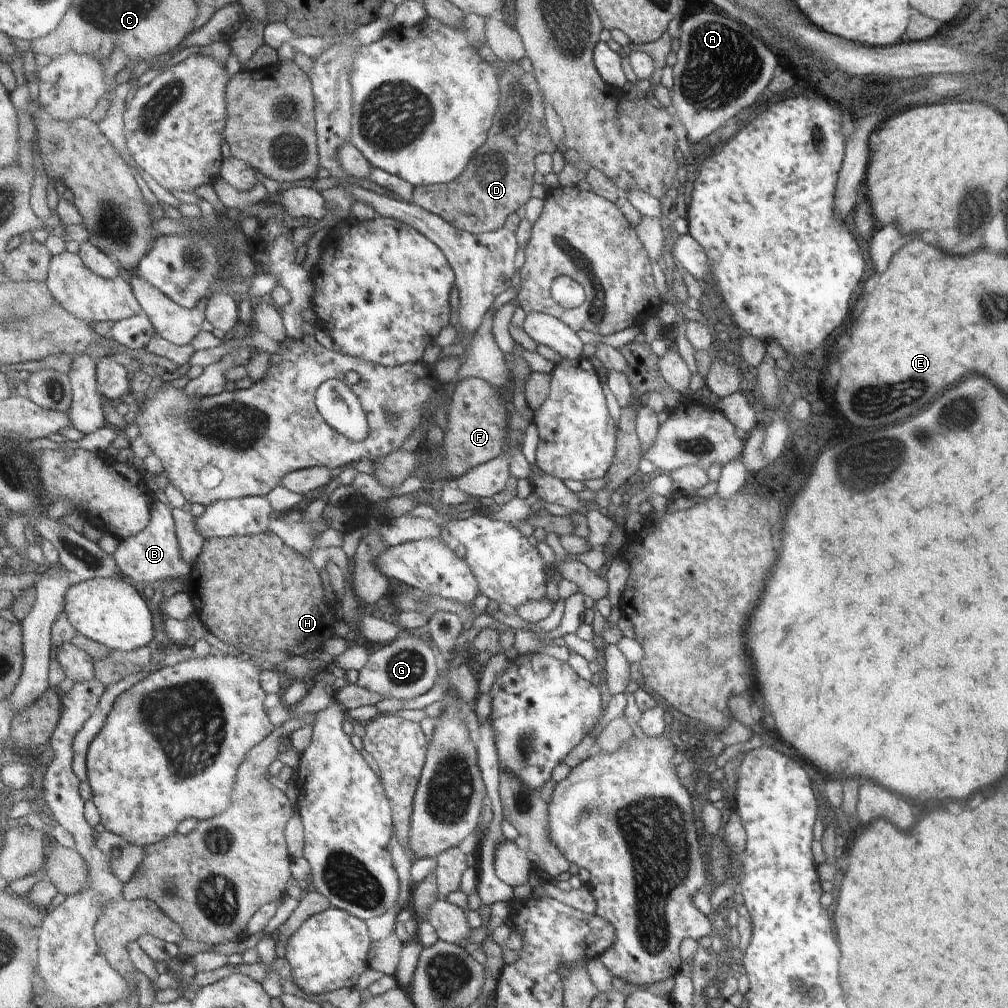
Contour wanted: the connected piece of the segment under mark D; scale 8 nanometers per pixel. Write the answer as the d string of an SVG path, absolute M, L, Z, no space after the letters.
M517 63L503 65L499 74L498 114L486 144L474 154L465 172L449 186L425 185L414 190L414 202L421 208L441 216L463 232L476 235L506 226L509 215L531 200L538 171L535 159L540 154L559 150L547 132L545 100L538 78L526 73Z

